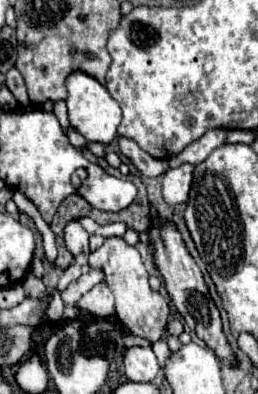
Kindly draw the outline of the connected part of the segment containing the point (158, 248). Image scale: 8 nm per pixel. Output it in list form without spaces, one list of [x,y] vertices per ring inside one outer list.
[[[153,213],[153,227],[149,229],[149,239],[151,243],[155,245],[155,251],[153,251],[153,257],[155,257],[155,265],[165,281],[165,287],[167,287],[167,293],[173,301],[173,305],[177,307],[179,315],[185,319],[185,323],[195,331],[195,335],[199,335],[199,339],[205,341],[205,345],[217,355],[217,359],[227,365],[227,367],[235,367],[237,365],[237,359],[235,359],[235,353],[233,349],[229,347],[227,343],[227,337],[223,333],[223,327],[221,327],[221,315],[219,315],[219,309],[215,307],[211,295],[209,295],[209,289],[205,285],[205,279],[197,267],[197,263],[193,261],[193,257],[189,255],[183,239],[181,239],[181,233],[171,225],[171,223],[163,223],[155,213]]]

